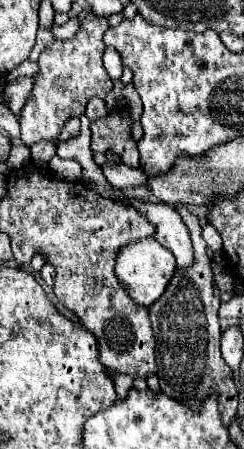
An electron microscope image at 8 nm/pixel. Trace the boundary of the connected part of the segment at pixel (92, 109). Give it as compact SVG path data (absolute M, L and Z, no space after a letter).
M90 98L90 100L88 100L88 104L86 104L84 114L86 114L90 120L96 120L96 118L106 116L106 110L104 110L104 100L102 100L102 98Z

